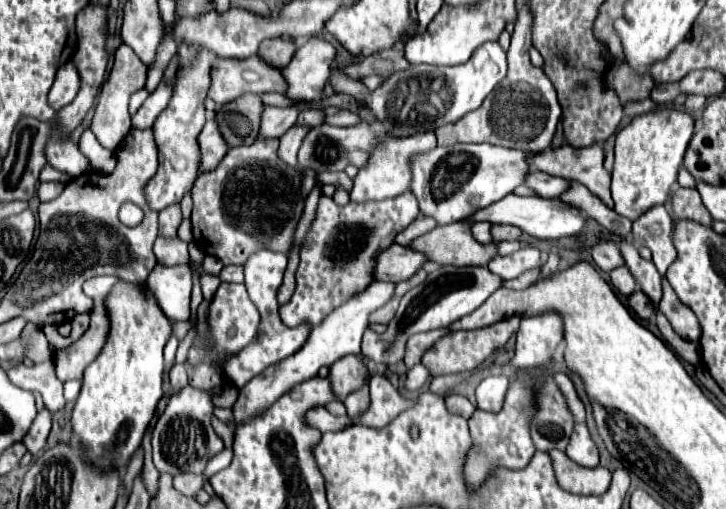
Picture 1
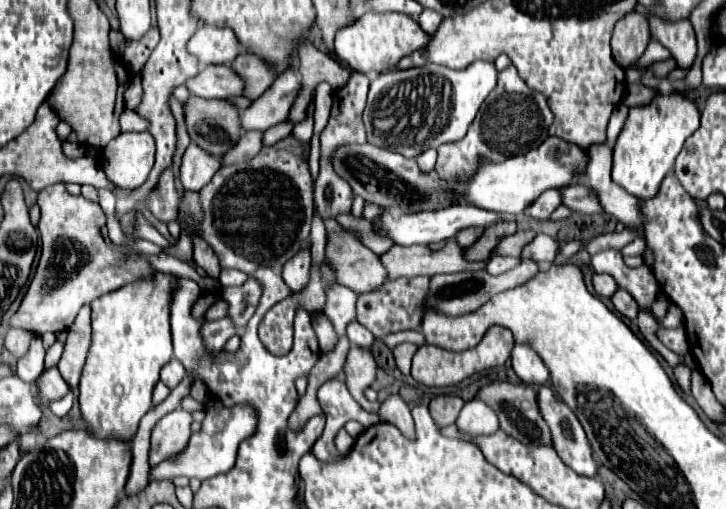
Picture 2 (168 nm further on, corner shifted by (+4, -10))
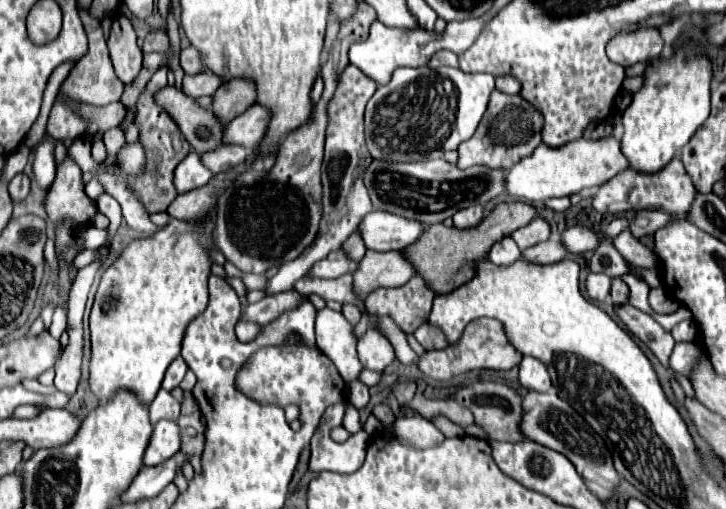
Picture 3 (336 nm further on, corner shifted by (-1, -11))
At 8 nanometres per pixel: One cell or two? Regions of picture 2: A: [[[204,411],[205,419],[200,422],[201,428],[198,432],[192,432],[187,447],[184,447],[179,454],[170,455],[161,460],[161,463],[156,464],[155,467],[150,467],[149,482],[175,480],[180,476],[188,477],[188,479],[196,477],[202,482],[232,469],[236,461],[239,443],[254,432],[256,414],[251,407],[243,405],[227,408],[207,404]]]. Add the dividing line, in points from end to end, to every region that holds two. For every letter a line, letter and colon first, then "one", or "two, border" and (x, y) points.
A: one

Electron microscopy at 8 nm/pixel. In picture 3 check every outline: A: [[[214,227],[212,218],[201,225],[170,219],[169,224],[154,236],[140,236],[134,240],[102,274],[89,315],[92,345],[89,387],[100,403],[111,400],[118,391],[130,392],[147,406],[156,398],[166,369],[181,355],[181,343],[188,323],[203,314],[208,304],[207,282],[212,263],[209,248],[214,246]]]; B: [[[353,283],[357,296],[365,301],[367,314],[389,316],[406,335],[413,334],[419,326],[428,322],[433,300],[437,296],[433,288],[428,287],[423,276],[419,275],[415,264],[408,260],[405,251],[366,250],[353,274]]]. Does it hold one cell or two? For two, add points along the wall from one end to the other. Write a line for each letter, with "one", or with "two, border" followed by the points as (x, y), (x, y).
A: one
B: two, border (418, 275), (413, 275), (405, 283), (395, 287), (380, 286), (370, 291), (365, 300)

